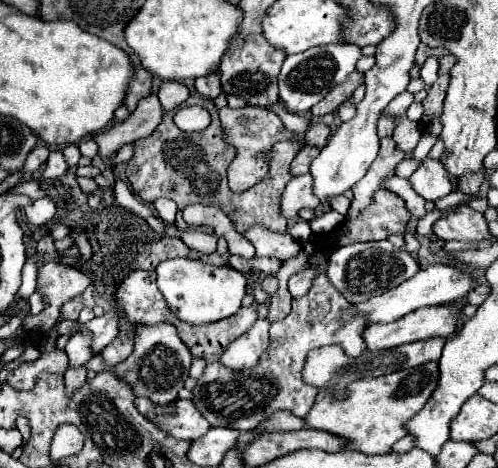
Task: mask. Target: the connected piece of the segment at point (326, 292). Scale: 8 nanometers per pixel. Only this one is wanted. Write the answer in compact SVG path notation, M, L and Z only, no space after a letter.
M319 273L313 279L309 293L293 299L291 313L283 321L271 325L271 345L261 355L259 365L239 373L223 367L219 361L207 365L193 389L193 403L207 417L211 427L231 427L239 431L251 431L261 423L261 419L265 419L265 415L277 409L289 409L295 415L305 417L317 397L317 389L309 387L301 379L307 353L323 345L341 345L347 355L357 357L367 347L363 339L367 325L369 321L365 315L357 313L353 305L345 305L345 299L337 295L337 289L327 283L323 273Z

